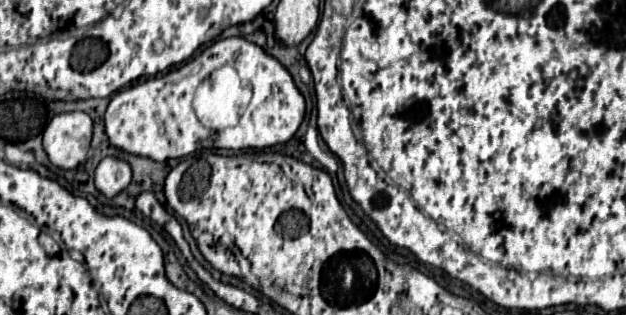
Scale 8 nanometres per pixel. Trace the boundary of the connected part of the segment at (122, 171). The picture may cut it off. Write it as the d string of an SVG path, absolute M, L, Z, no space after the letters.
M104 157L96 167L94 183L100 193L104 193L106 197L114 197L124 187L128 187L130 179L132 179L132 169L124 159Z

